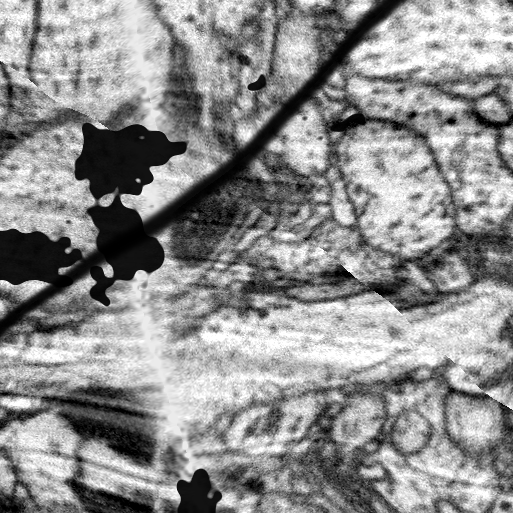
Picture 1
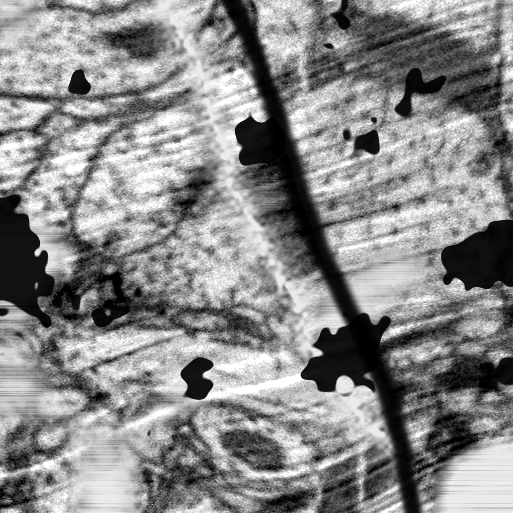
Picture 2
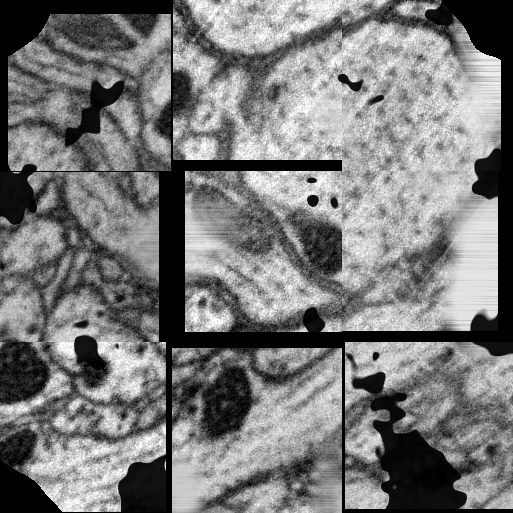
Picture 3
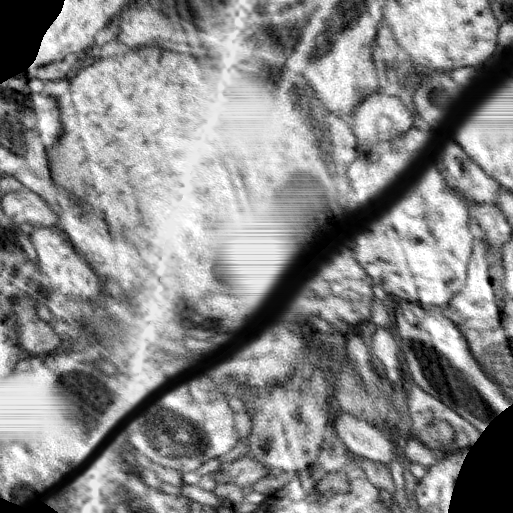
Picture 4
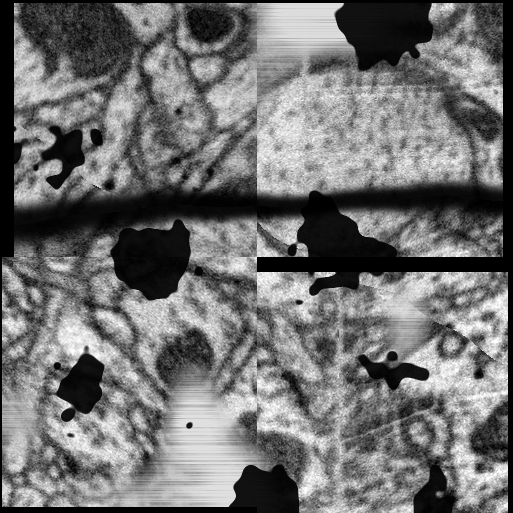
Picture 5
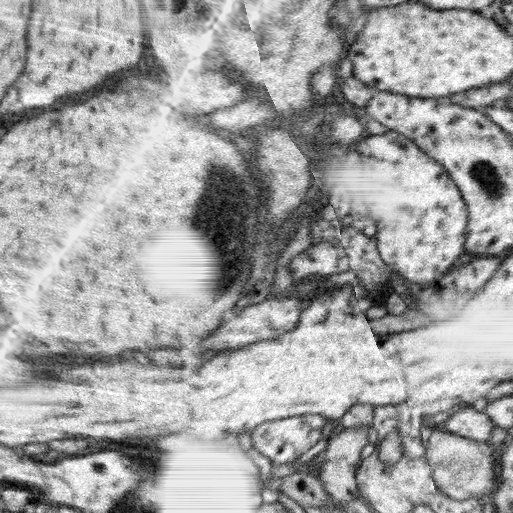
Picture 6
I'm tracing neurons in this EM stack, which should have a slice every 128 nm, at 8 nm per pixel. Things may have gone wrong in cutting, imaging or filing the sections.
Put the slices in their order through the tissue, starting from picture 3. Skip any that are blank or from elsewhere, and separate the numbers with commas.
3, 6, 1, 2, 4, 5

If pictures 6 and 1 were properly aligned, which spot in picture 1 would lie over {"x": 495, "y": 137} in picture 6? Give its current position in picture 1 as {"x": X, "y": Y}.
{"x": 486, "y": 123}

